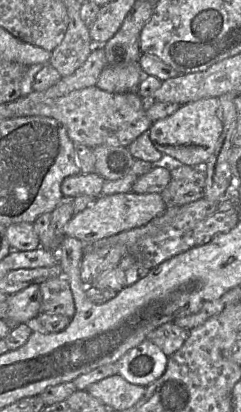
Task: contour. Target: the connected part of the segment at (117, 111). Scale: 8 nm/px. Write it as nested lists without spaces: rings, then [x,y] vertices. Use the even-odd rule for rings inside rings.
[[[91,86],[23,111],[22,116],[56,119],[66,128],[73,143],[83,144],[90,149],[97,146],[127,148],[136,138],[148,132],[153,124],[146,114],[147,105],[148,102],[137,92],[110,93]]]

